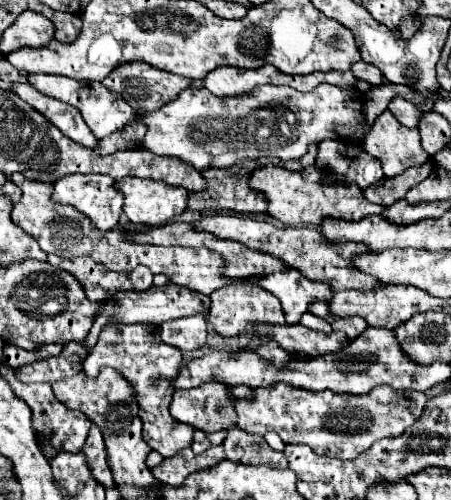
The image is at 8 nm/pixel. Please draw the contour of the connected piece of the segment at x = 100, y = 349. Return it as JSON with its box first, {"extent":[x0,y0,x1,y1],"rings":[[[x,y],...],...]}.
{"extent":[83,323,195,459],"rings":[[[107,323],[99,333],[95,347],[89,349],[89,355],[83,361],[87,377],[95,377],[101,367],[113,367],[135,387],[139,395],[139,417],[143,421],[143,439],[153,451],[157,451],[165,459],[175,457],[181,449],[189,447],[195,431],[183,423],[175,423],[175,419],[171,419],[169,415],[169,403],[175,391],[171,387],[171,379],[179,373],[179,365],[181,365],[179,349],[165,345],[159,339],[159,327],[149,323]]]}

